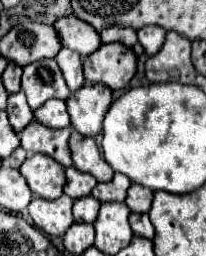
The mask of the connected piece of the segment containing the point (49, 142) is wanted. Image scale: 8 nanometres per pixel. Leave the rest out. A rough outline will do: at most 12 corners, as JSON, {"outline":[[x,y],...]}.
{"outline":[[39,121],[21,131],[21,147],[49,155],[67,169],[71,127],[49,129]]}

